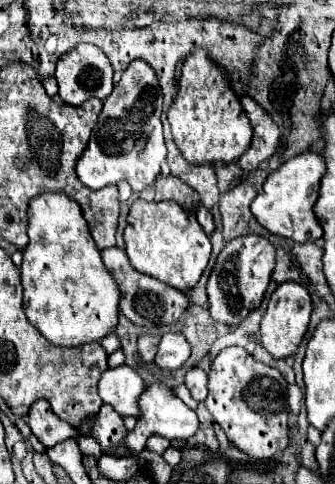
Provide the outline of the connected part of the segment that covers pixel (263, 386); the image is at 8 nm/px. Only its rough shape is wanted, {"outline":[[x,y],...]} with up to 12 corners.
{"outline":[[245,349],[213,359],[205,405],[249,457],[289,445],[287,381]]}

